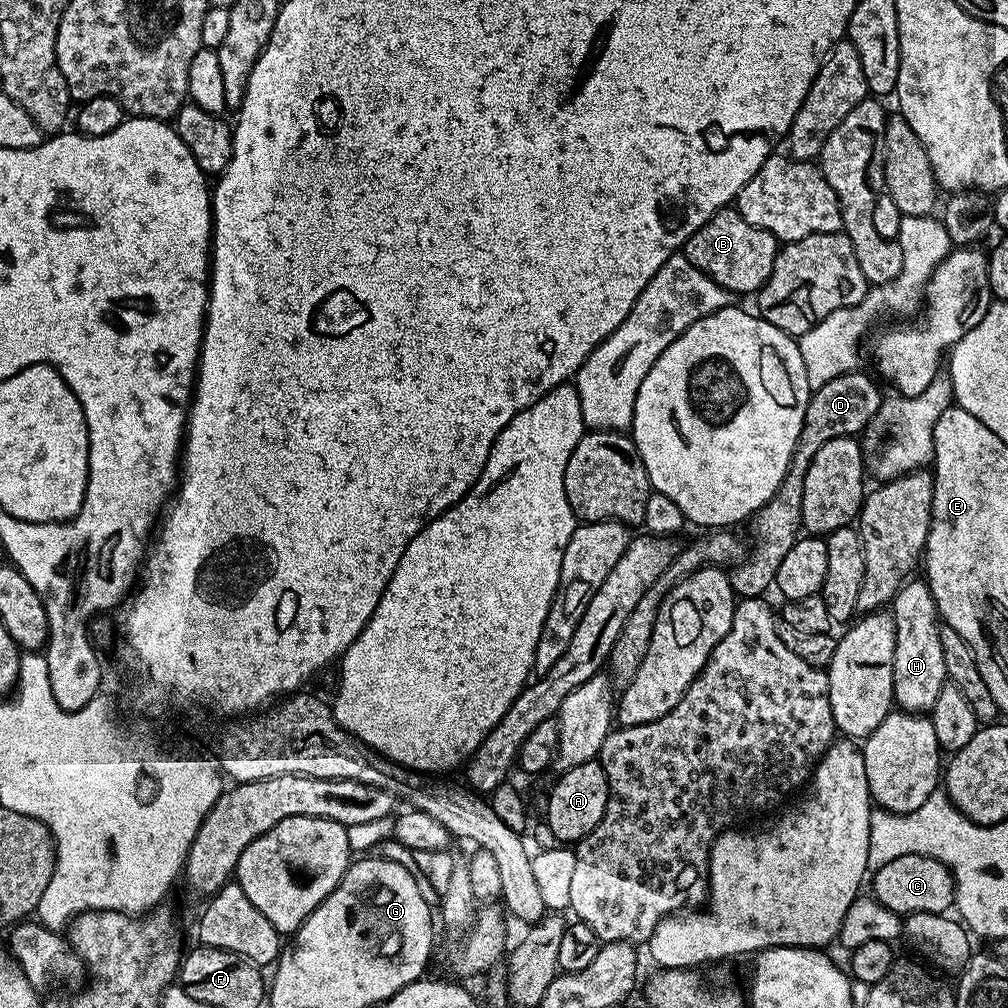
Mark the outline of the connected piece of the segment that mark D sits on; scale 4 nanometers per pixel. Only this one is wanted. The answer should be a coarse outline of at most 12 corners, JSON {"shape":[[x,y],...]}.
{"shape":[[864,370],[809,395],[792,465],[747,521],[731,565],[740,598],[760,598],[802,532],[806,470],[826,442],[859,437],[882,403]]}

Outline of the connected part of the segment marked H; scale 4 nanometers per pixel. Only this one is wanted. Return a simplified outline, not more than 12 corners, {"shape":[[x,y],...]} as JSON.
{"shape":[[927,579],[892,600],[897,709],[931,713],[949,683]]}

